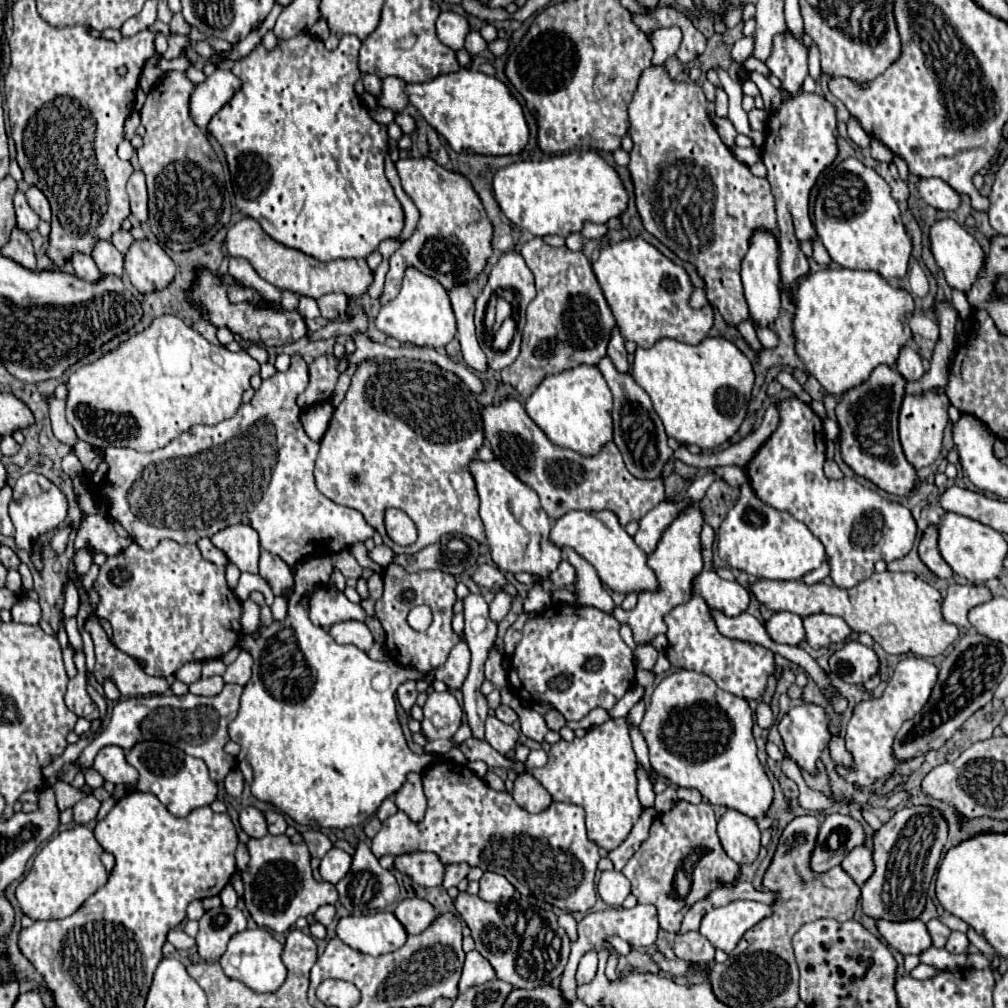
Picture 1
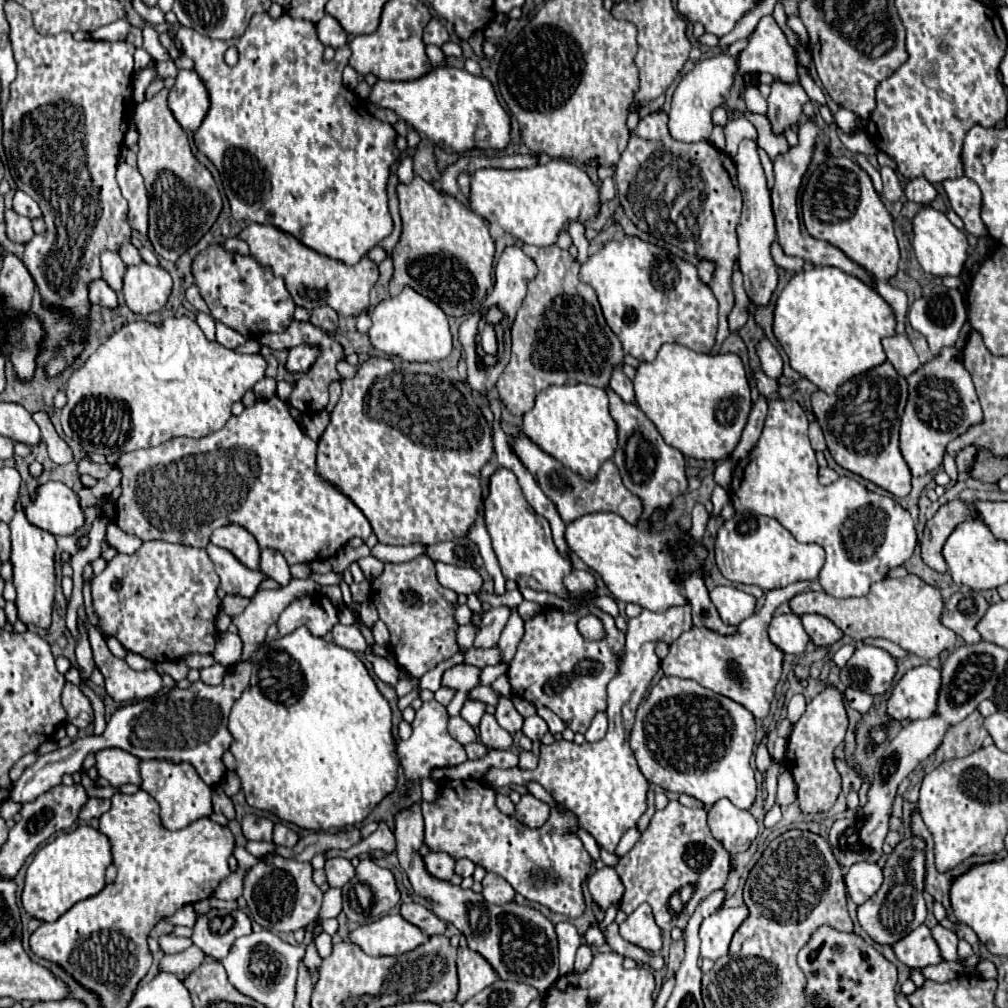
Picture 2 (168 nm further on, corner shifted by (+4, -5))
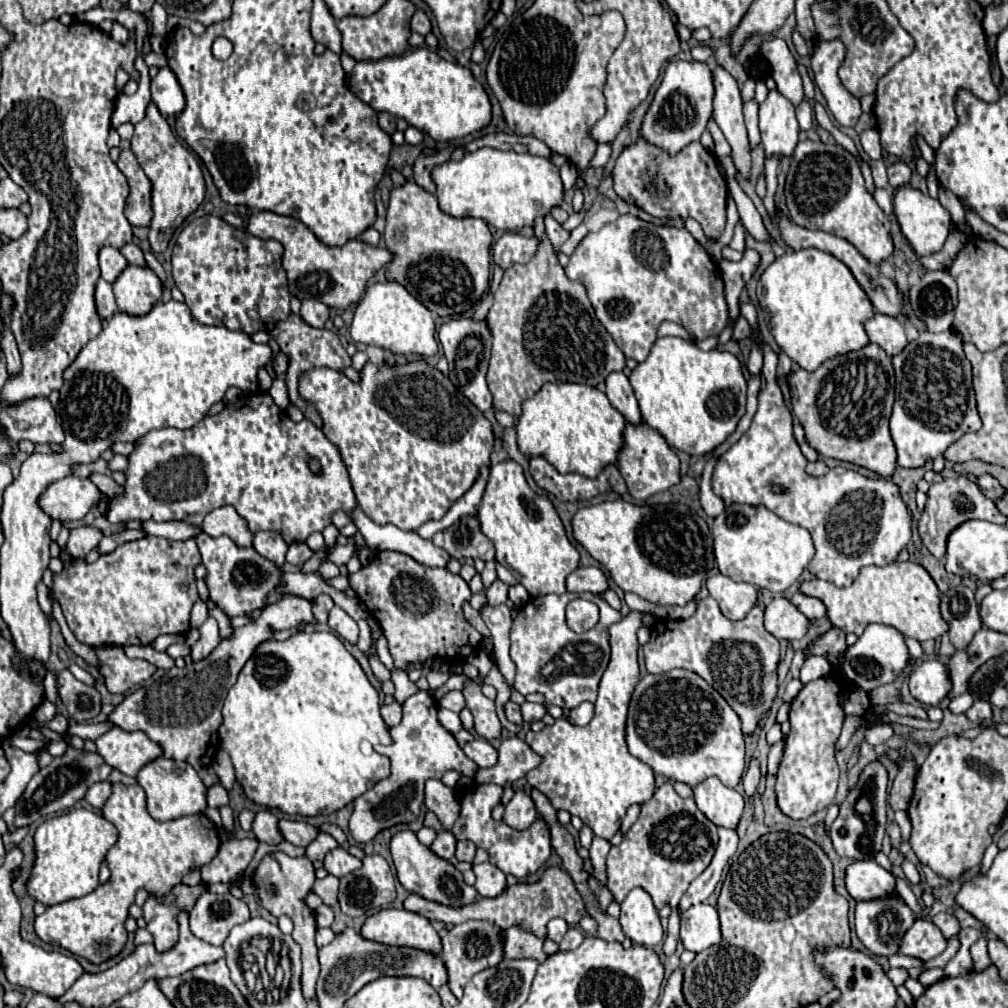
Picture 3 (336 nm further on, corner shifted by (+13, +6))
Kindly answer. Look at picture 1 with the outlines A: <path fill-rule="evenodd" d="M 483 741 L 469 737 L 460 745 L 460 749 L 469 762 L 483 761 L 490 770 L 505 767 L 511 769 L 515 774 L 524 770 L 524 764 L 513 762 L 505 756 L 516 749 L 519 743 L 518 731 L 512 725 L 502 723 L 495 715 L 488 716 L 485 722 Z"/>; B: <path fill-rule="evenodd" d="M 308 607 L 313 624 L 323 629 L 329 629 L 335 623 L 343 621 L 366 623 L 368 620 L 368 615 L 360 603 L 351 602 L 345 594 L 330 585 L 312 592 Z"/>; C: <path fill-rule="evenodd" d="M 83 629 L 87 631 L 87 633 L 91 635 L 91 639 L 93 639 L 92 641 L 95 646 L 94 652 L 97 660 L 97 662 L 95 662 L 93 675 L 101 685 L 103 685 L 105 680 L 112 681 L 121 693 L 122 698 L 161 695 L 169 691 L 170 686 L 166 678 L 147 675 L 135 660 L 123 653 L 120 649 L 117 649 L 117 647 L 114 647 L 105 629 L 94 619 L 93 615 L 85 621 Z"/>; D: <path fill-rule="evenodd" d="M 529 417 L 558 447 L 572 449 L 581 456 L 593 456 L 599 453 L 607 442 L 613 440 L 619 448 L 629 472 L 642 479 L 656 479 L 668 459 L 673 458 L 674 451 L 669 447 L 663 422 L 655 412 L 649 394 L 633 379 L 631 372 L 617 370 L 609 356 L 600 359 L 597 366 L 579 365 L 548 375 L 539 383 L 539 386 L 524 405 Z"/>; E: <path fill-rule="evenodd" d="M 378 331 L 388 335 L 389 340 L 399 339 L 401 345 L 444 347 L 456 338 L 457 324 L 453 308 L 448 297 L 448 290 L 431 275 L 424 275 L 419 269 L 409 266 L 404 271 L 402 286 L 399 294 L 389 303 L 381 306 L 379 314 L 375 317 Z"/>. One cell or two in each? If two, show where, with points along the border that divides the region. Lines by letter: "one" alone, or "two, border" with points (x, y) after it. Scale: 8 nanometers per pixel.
A: two, border (484, 741), (488, 742), (504, 756)
B: one
C: one
D: two, border (597, 366), (612, 398), (612, 439)
E: one

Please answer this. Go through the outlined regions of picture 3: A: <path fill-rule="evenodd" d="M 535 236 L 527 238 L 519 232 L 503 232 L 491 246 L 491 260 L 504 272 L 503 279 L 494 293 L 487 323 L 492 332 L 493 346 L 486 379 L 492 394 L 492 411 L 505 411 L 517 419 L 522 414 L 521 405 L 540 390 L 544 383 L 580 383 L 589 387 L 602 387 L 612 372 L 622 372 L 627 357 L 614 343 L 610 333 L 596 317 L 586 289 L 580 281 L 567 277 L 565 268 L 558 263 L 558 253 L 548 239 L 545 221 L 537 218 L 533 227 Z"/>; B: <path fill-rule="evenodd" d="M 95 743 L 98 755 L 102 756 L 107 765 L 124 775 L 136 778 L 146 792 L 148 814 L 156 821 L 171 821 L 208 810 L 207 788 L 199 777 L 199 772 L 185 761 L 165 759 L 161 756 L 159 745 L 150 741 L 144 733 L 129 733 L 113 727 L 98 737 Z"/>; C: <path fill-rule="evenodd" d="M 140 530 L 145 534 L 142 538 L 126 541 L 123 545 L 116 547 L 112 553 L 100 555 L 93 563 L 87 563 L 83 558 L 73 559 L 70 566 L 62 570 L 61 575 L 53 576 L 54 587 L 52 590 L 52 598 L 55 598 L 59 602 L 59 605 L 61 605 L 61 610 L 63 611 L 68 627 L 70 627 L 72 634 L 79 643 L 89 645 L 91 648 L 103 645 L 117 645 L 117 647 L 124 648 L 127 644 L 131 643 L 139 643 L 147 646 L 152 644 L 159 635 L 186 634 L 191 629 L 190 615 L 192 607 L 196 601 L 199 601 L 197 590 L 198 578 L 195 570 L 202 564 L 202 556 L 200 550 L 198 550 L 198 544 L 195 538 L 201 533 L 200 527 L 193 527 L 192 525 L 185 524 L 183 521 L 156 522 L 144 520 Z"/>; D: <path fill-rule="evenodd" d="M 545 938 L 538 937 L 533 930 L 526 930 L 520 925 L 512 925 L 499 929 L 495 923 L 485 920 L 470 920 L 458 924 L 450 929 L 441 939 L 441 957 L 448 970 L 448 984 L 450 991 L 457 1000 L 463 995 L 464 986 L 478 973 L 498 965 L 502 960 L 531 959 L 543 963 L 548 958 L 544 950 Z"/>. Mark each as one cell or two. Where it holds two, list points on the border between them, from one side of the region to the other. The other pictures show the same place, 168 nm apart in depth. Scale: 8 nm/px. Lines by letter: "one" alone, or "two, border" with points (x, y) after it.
A: two, border (535, 236), (538, 242), (531, 258), (524, 263), (512, 264), (503, 271)
B: two, border (160, 756), (158, 755), (150, 760), (135, 775), (136, 777)
C: two, border (145, 534), (169, 539), (184, 539), (190, 536), (194, 538)
D: two, border (500, 929), (499, 937), (502, 940), (503, 959)

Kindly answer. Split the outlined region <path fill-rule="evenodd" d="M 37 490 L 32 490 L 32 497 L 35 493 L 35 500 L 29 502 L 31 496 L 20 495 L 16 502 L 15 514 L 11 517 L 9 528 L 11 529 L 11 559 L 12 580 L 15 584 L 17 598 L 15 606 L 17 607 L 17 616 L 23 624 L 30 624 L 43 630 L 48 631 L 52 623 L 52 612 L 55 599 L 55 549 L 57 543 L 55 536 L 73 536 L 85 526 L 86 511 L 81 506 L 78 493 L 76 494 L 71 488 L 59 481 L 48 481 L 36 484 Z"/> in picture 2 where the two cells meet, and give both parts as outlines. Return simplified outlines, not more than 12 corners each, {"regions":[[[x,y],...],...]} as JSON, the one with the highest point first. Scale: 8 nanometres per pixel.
{"regions":[[[59,481],[20,495],[34,526],[73,536],[85,526],[78,493]],[[15,509],[11,529],[17,616],[48,631],[55,535]]]}

